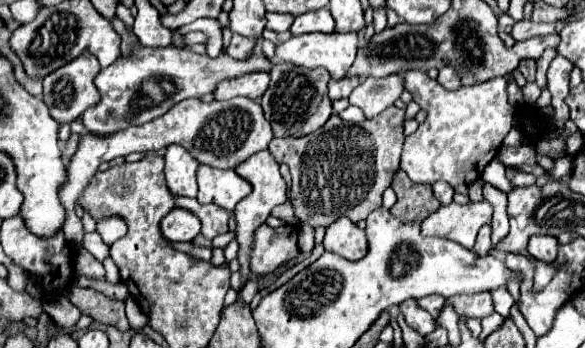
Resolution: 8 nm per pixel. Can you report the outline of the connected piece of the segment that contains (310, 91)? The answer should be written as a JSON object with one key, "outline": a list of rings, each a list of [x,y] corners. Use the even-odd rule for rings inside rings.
{"outline":[[[281,62],[269,70],[269,76],[271,76],[271,82],[261,98],[261,106],[263,106],[265,118],[269,120],[275,136],[311,134],[319,130],[333,114],[331,100],[327,96],[327,82],[331,80],[327,70],[323,68],[307,70],[291,62]]]}

